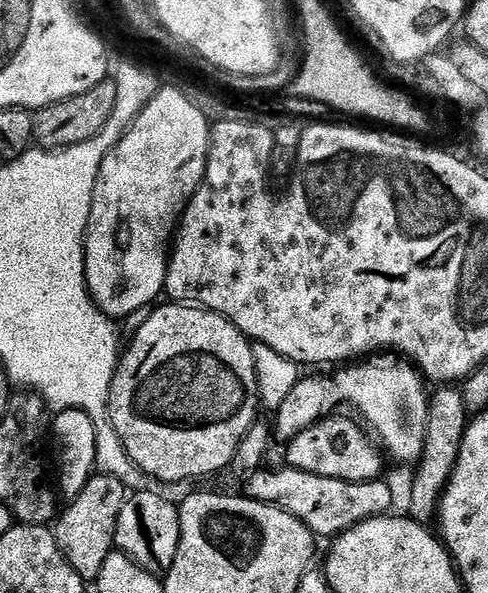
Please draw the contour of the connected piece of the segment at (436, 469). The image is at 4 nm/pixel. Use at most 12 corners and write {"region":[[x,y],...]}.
{"region":[[463,391],[431,393],[411,515],[437,515],[460,461],[470,413]]}

